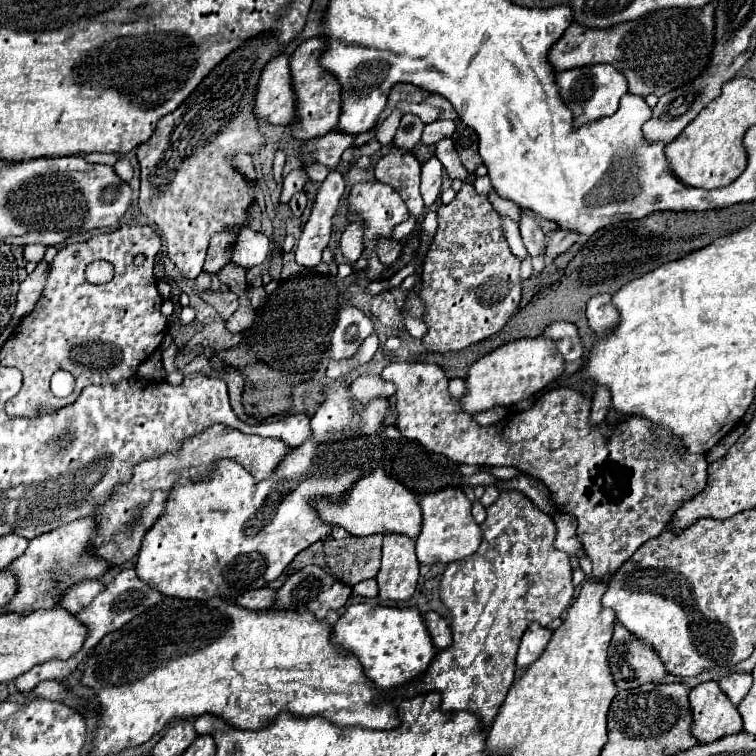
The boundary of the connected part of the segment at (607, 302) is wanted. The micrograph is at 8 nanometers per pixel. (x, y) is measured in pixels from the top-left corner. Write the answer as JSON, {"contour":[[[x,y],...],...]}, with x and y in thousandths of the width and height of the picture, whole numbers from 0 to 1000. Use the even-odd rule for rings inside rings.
{"contour":[[[791,389],[791,392],[780,394],[775,418],[778,418],[778,429],[783,437],[791,437],[791,439],[807,437],[807,431],[812,431],[812,426],[817,426],[817,413],[810,405],[810,392]]]}

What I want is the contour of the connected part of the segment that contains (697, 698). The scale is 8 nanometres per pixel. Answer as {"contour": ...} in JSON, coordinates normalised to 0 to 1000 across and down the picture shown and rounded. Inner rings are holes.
{"contour":[[[947,899],[929,902],[913,913],[913,937],[918,947],[918,974],[926,984],[944,981],[955,974],[981,968],[976,937],[955,918]]]}

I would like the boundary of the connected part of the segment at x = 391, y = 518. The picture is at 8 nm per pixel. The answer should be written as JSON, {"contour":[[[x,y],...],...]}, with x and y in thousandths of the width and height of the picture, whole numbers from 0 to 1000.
{"contour":[[[495,622],[492,627],[474,632],[466,646],[452,653],[452,659],[415,659],[413,672],[421,677],[423,688],[450,696],[468,709],[529,704],[534,709],[550,712],[558,693],[550,656],[529,638],[516,632],[508,622]]]}

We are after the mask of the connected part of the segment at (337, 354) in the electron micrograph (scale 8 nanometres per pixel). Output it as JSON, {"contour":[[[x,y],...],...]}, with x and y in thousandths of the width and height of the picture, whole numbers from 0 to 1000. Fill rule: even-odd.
{"contour":[[[458,397],[458,405],[450,413],[444,437],[439,442],[439,474],[466,474],[481,447],[487,447],[492,439],[492,423],[463,397]]]}

